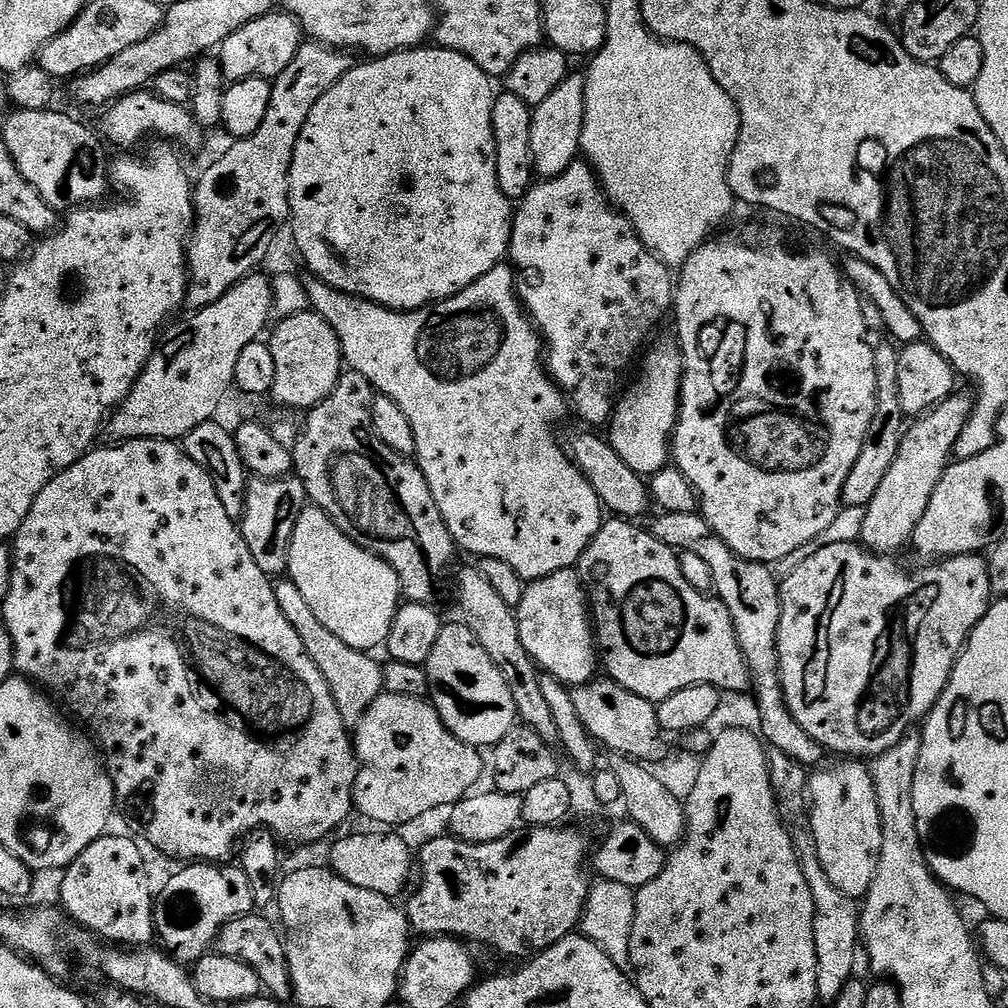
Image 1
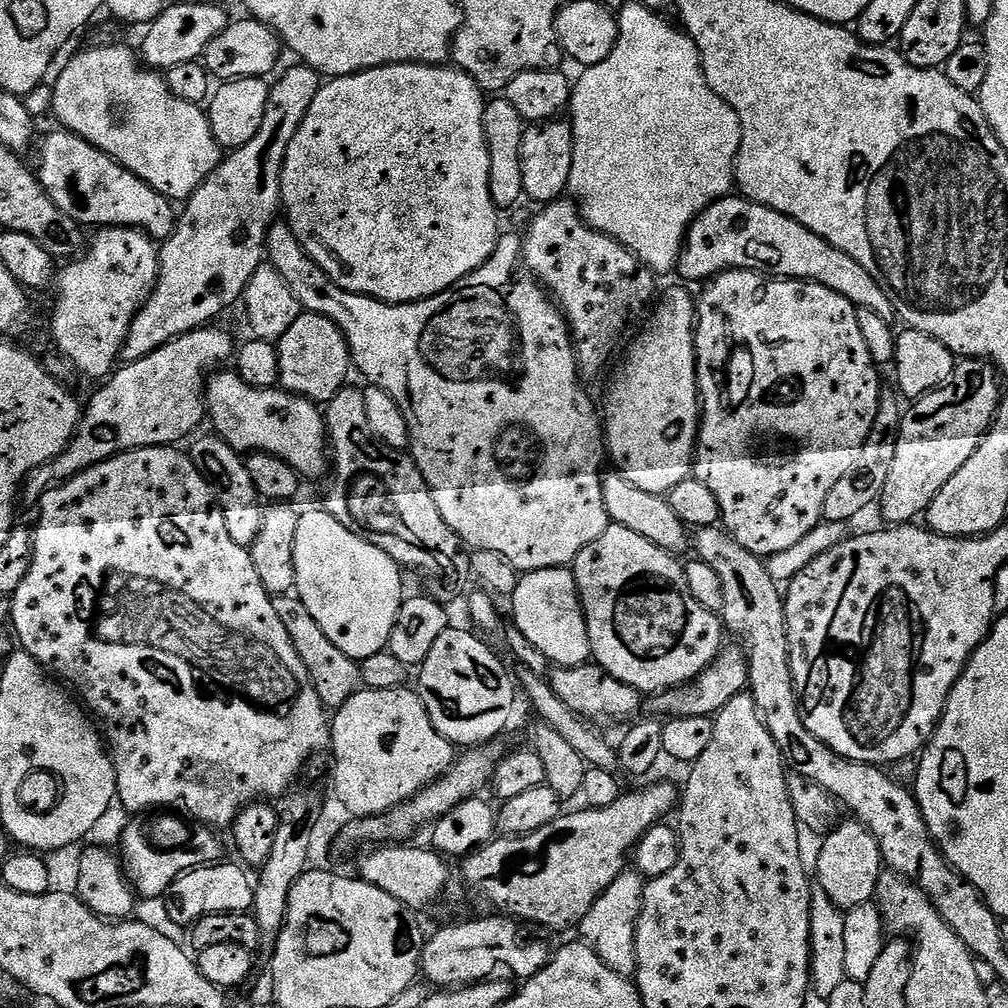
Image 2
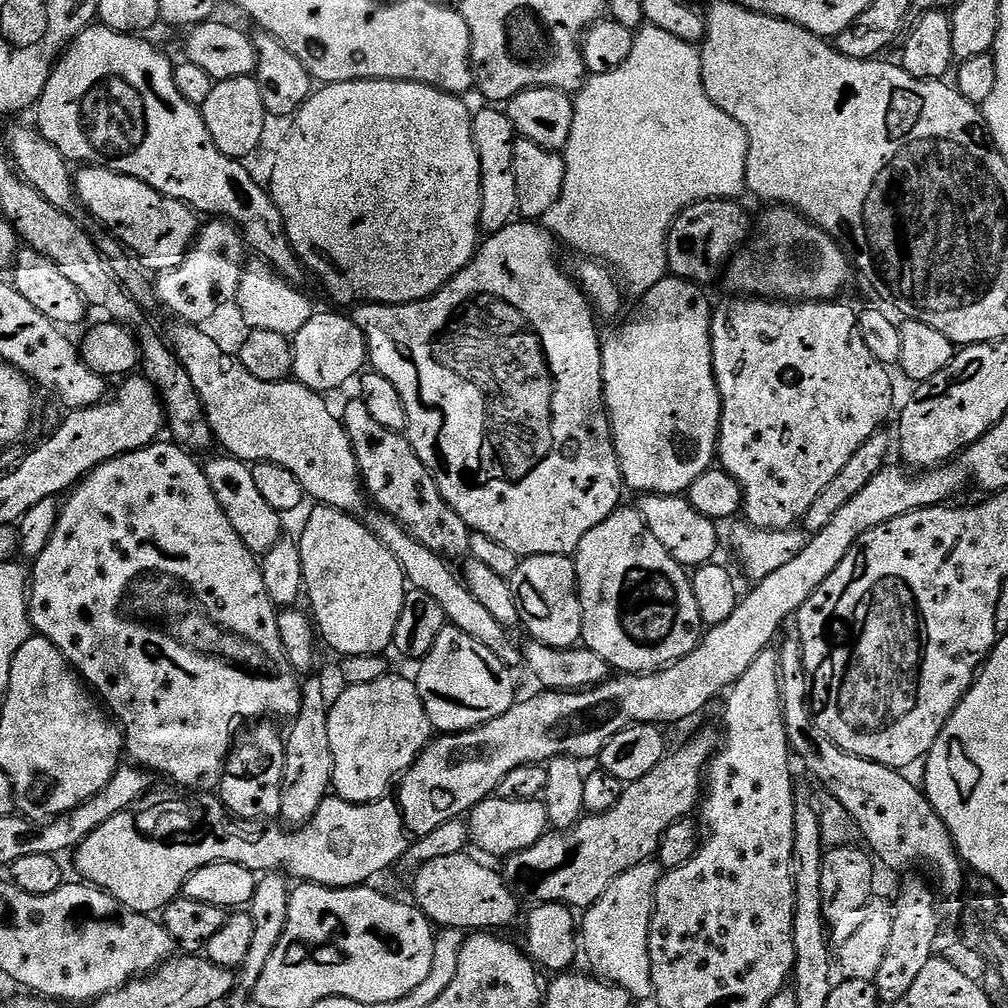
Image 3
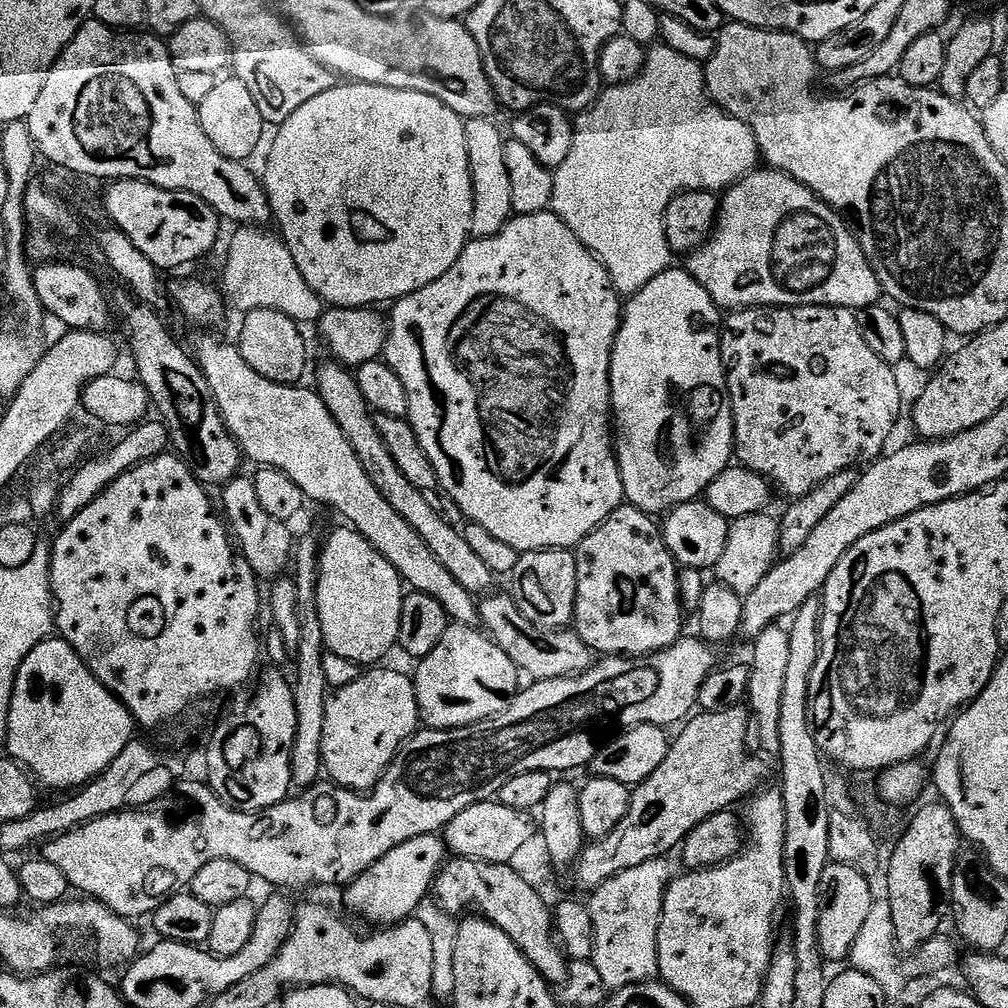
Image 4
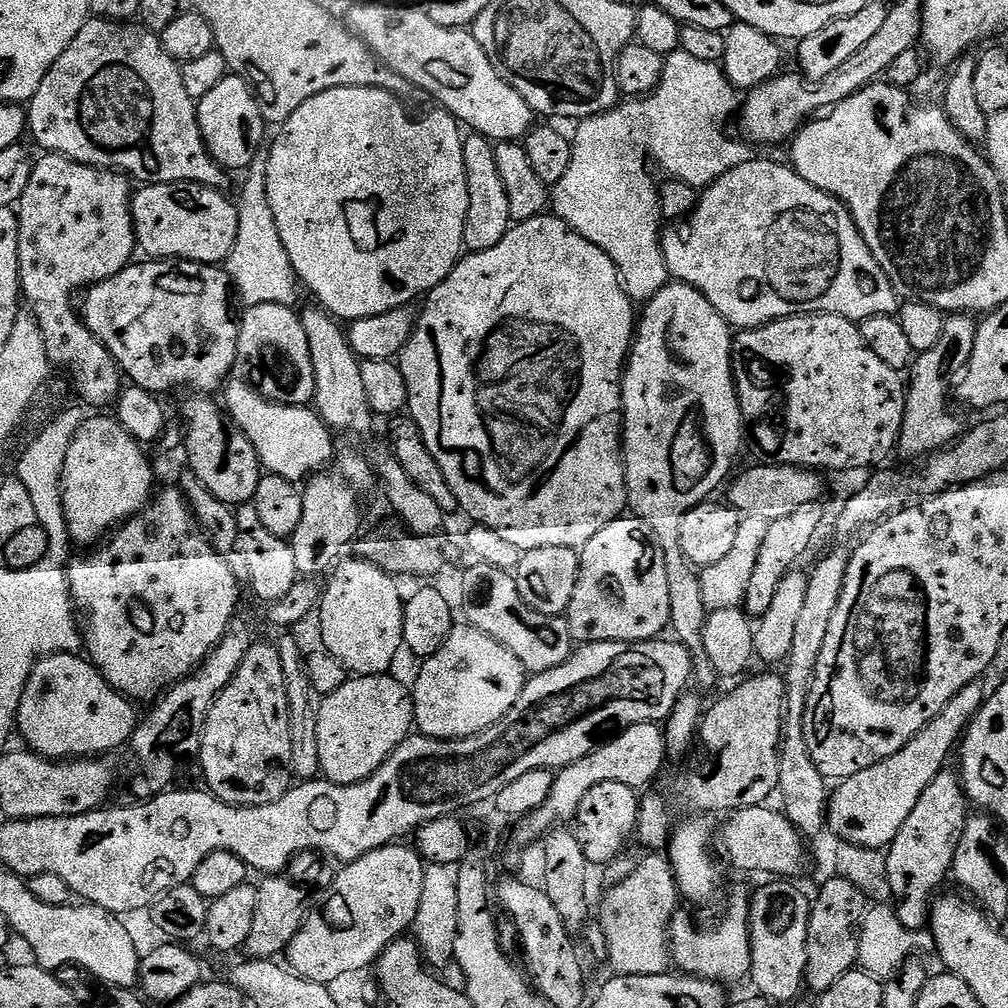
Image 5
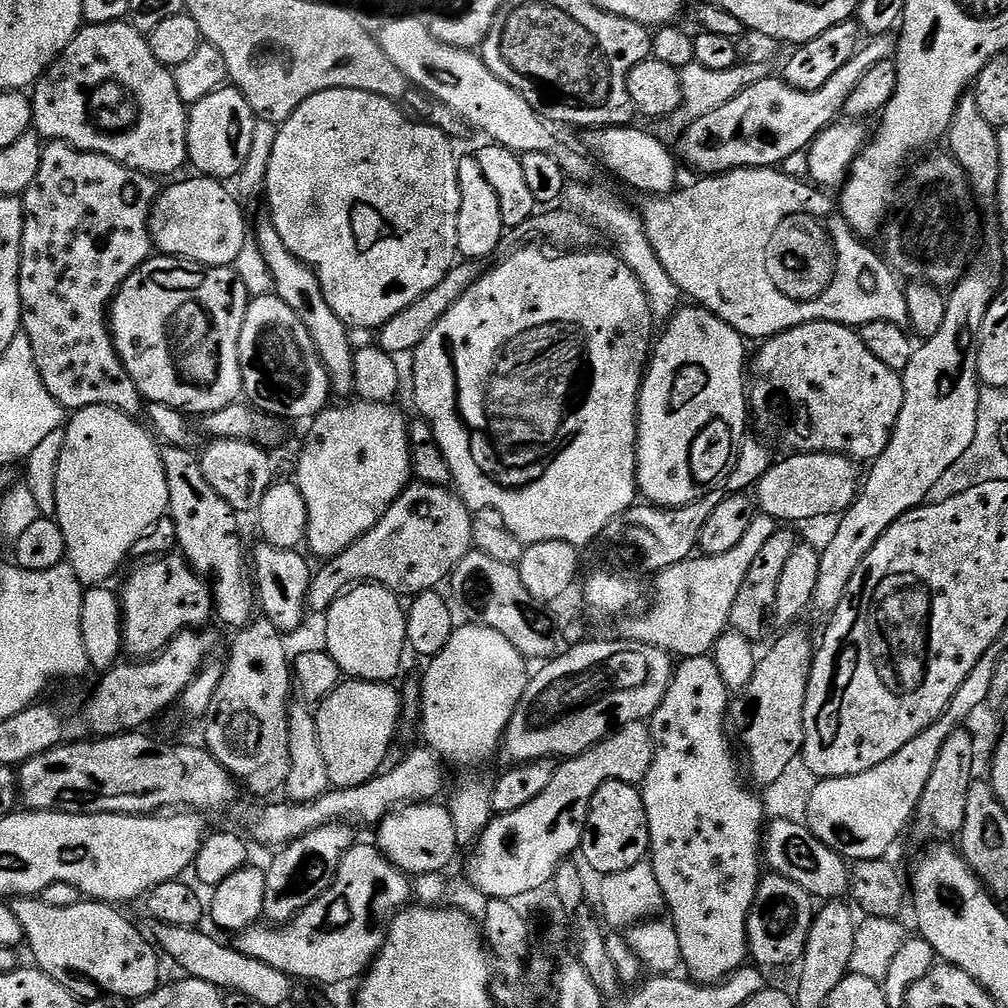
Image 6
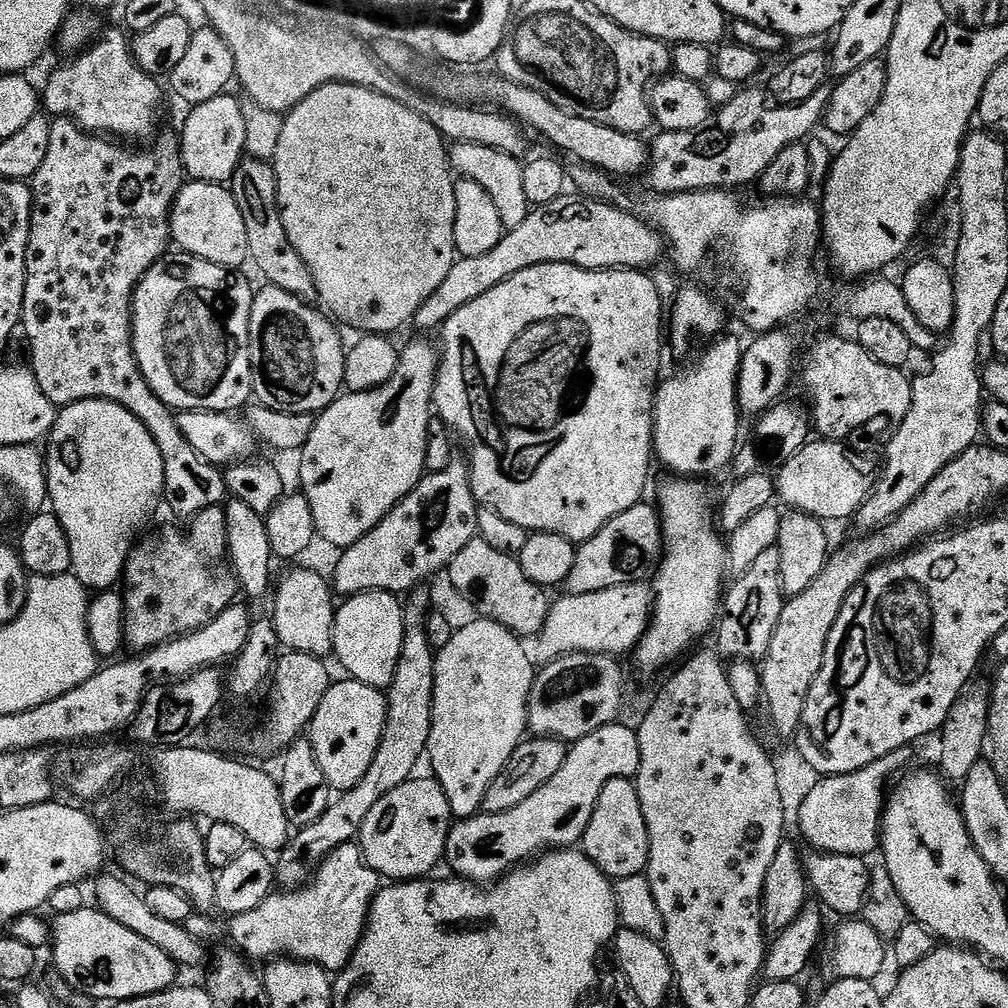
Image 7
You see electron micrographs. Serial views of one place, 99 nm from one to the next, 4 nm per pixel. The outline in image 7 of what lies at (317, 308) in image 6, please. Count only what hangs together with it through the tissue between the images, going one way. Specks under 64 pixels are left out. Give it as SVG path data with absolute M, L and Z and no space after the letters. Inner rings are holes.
M245 158L232 175L230 187L238 202L238 210L242 210L242 219L246 222L248 260L256 263L257 270L268 279L265 281L271 287L286 290L300 300L315 301L317 294L314 278L308 273L306 262L302 262L298 250L290 246L290 238L286 238L286 226L282 226L275 167L266 160Z

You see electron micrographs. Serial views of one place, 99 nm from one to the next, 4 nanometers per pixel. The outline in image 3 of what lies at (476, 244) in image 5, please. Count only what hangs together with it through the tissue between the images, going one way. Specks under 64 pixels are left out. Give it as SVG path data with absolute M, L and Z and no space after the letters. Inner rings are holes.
M484 106L472 118L472 133L480 163L480 227L491 234L513 223L518 216L518 178L514 174L514 150L518 133L507 111Z

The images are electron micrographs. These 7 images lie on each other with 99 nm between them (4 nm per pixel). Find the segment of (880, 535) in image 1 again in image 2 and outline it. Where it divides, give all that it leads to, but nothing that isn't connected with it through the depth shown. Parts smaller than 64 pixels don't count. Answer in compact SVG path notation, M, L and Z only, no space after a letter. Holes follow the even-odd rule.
M964 358L942 387L911 401L912 409L909 407L905 411L894 462L878 501L878 509L889 525L906 524L923 517L938 490L966 466L966 458L974 454L996 418L996 407L1002 395L999 378L998 369L991 360Z

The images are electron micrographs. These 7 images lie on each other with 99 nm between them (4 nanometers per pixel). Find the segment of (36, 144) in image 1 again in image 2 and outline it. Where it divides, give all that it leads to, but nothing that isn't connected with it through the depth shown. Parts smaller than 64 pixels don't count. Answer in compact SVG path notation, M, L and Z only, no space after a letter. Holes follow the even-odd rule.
M55 130L40 144L38 179L44 193L70 218L82 226L139 228L153 241L163 242L172 234L178 219L173 201L154 190L142 178L126 170L114 158L67 130Z

